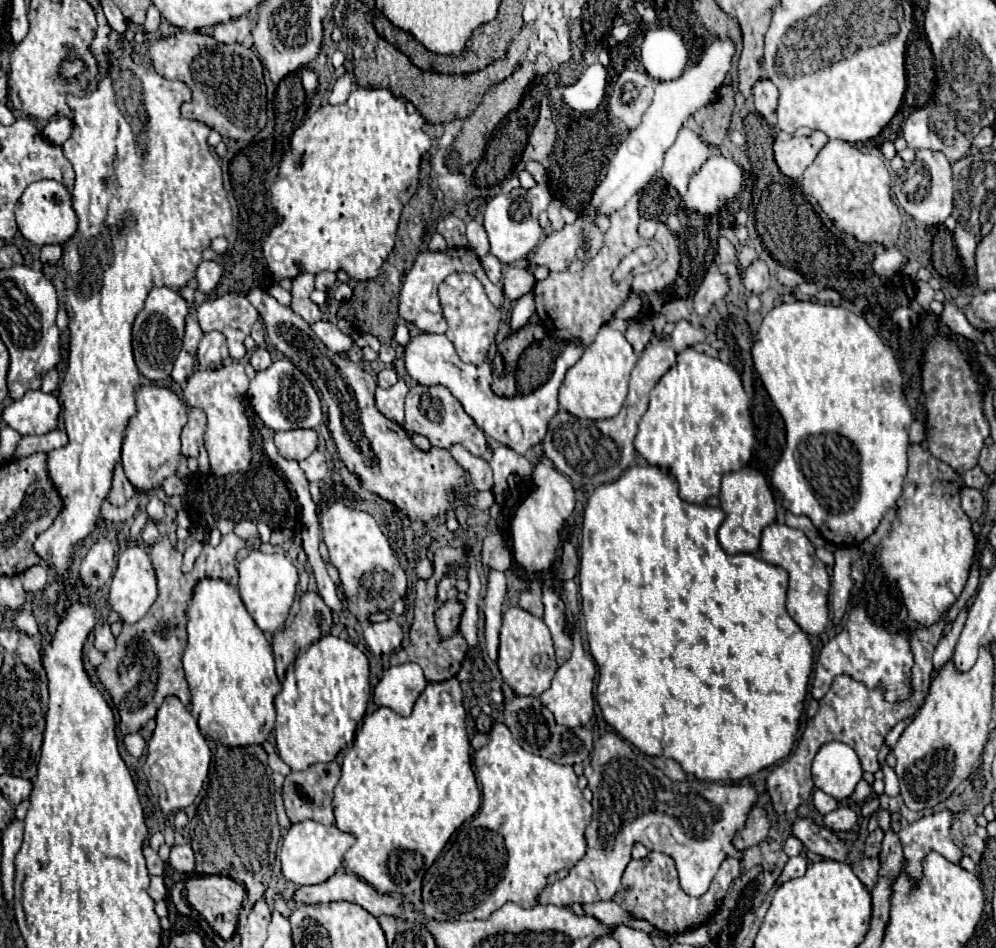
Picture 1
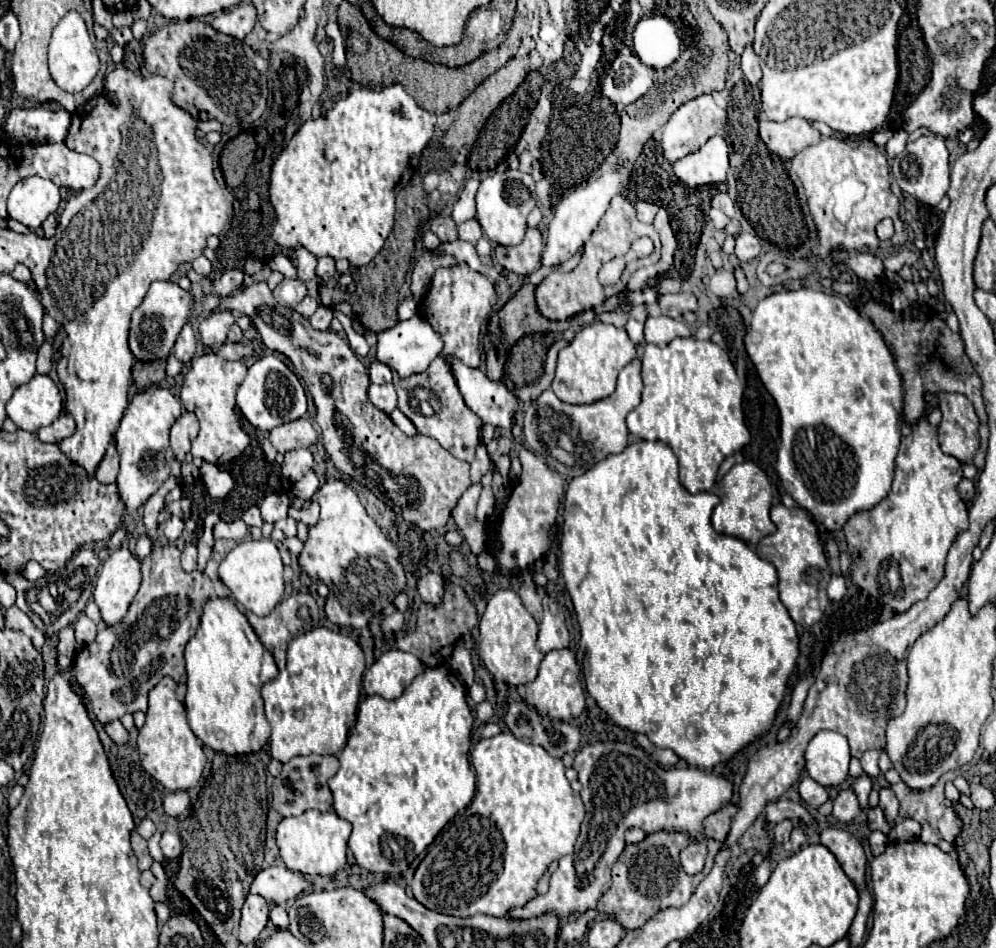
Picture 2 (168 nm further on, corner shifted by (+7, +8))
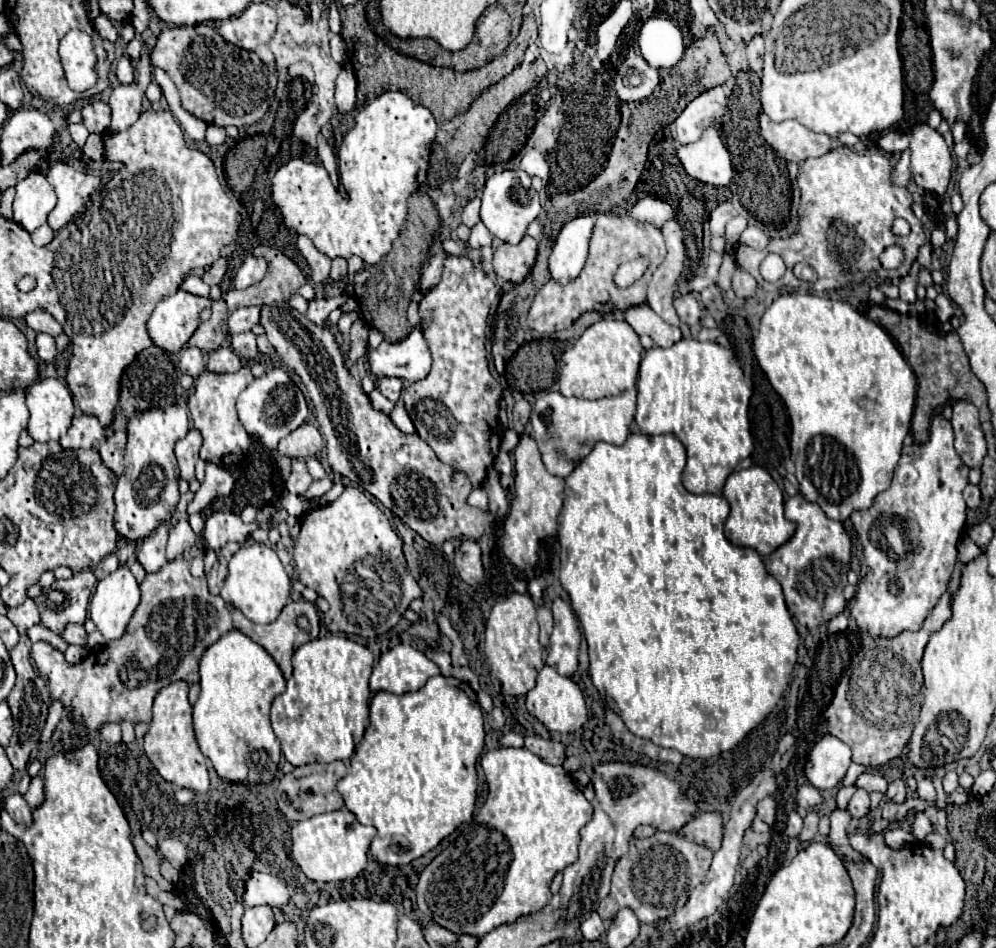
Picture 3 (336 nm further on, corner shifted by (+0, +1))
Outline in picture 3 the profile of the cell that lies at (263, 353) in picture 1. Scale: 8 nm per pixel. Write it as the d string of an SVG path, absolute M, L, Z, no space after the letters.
M220 347L210 353L208 369L212 373L236 373L240 367L242 367L242 363L230 347Z

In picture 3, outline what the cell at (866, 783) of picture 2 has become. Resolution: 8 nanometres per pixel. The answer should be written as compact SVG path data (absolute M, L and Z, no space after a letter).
M874 771L862 773L862 775L856 779L854 785L856 785L856 787L862 787L862 789L866 789L866 791L880 791L880 793L886 793L886 789L888 789L886 779L884 779L880 773L874 773Z

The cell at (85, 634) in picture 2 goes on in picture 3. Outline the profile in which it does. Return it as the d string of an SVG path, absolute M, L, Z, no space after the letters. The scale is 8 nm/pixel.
M68 623L64 627L64 631L60 633L60 637L68 643L68 645L84 645L86 641L86 631L82 625L76 625L76 623Z

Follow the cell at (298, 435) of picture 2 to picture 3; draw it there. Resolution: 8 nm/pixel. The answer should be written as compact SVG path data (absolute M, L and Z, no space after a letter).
M304 423L296 431L292 431L288 437L284 437L280 441L280 445L278 445L280 455L302 457L302 459L314 457L322 449L324 449L324 439L322 439L320 431L312 423Z

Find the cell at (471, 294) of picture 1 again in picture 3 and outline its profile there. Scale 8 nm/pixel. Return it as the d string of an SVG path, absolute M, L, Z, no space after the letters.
M464 255L446 257L442 263L440 283L432 287L420 301L422 333L430 347L432 369L426 379L410 383L402 391L402 399L416 427L416 433L432 447L442 463L450 465L456 473L466 473L472 487L480 487L484 483L486 471L492 467L502 441L502 427L498 423L498 401L502 397L502 391L488 371L487 351L484 347L484 329L487 327L490 305L498 299L498 295L500 291L496 283L482 269L474 267L470 259L466 259Z

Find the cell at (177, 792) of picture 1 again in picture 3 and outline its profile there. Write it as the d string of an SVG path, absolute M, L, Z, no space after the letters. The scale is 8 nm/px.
M186 681L170 683L156 695L154 717L152 717L150 729L144 737L144 751L164 781L170 781L170 783L176 783L178 787L186 787L186 789L194 789L194 791L208 789L210 781L208 781L206 757L198 749L196 737L194 737L192 705L188 703L188 683Z

